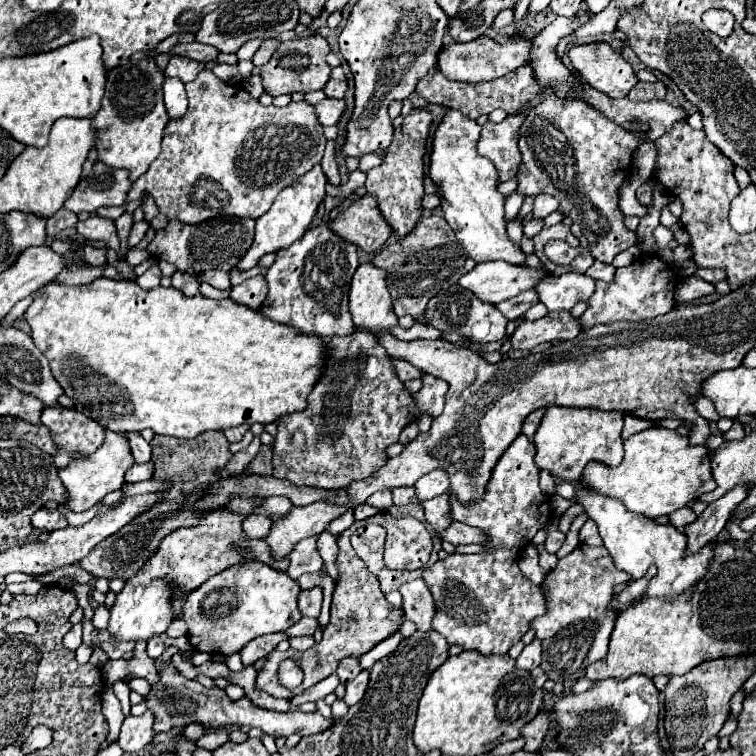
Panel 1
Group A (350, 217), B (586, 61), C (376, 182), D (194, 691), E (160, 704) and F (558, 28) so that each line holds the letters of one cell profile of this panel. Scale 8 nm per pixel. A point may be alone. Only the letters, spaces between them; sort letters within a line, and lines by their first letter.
A
B
C
D E
F

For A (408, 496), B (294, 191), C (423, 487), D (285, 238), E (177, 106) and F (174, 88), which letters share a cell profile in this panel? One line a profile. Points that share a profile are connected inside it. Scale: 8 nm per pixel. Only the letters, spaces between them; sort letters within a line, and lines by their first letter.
A
B D
C
E F

